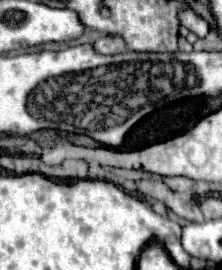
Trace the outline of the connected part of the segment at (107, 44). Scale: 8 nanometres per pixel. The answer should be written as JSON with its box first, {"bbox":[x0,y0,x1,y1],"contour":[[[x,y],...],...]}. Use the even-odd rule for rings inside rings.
{"bbox":[93,36,125,56],"contour":[[[103,36],[93,42],[93,50],[99,54],[113,56],[113,54],[119,54],[125,50],[125,42],[119,36]]]}

